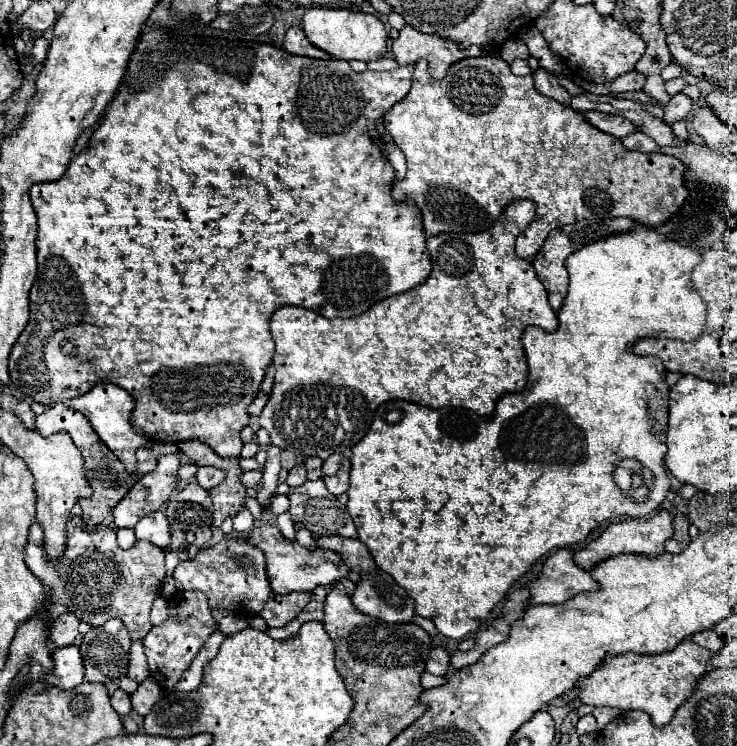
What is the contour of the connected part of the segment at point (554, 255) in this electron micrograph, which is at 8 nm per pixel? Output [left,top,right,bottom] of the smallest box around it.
[532,218,634,312]

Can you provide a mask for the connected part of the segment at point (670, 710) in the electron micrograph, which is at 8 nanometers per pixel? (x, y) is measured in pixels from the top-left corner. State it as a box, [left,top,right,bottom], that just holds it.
[580,638,714,726]

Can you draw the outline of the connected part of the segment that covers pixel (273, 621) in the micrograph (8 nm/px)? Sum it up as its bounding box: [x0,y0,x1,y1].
[260,592,310,628]

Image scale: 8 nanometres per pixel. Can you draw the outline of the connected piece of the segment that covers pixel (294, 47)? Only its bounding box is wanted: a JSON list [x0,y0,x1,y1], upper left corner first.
[284,26,330,58]

